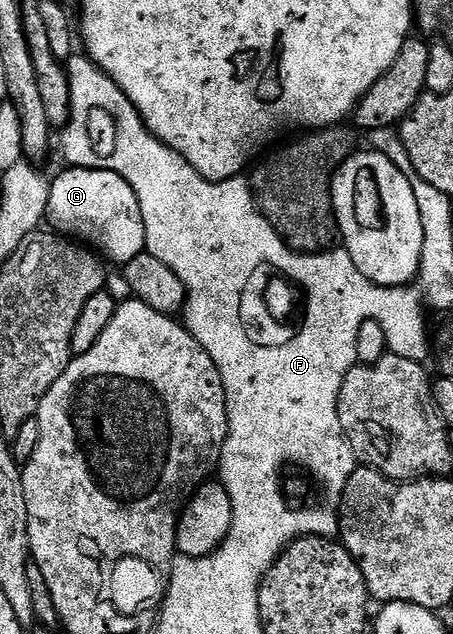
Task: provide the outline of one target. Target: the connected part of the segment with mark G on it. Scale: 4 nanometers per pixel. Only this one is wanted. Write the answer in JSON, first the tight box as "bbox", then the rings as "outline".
{"bbox":[45,167,146,265],"outline":[[[69,167],[55,179],[53,177],[50,182],[49,203],[45,219],[54,232],[97,250],[108,262],[126,265],[146,250],[144,217],[141,215],[136,192],[125,179],[115,172],[109,172],[108,169]]]}

